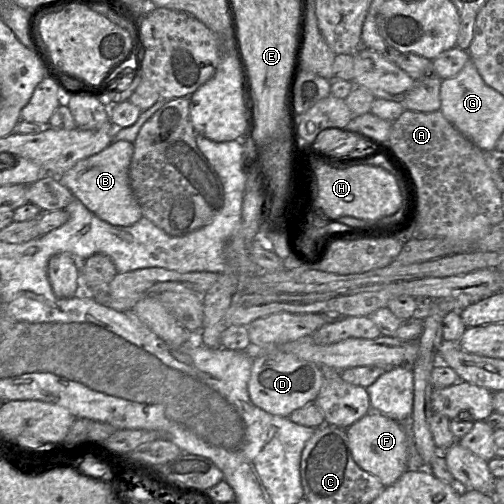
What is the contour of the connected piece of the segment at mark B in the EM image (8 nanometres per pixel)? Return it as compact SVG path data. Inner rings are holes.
M114 140L99 153L80 160L71 169L57 176L58 180L101 220L115 226L131 226L143 217L142 208L129 181L133 152L133 142Z

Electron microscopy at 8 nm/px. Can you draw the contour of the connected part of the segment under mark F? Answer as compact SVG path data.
M369 411L346 429L353 459L358 466L376 476L387 487L395 483L408 470L407 458L410 428L379 411Z

